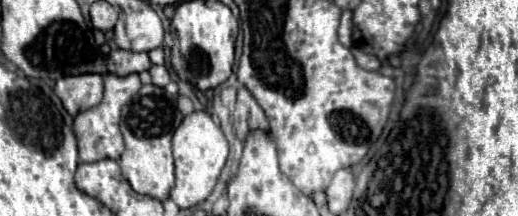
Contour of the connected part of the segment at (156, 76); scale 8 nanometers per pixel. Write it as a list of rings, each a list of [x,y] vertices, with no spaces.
[[[151,65],[149,75],[151,75],[151,83],[157,85],[157,87],[165,87],[171,81],[169,71],[165,69],[165,65]]]

